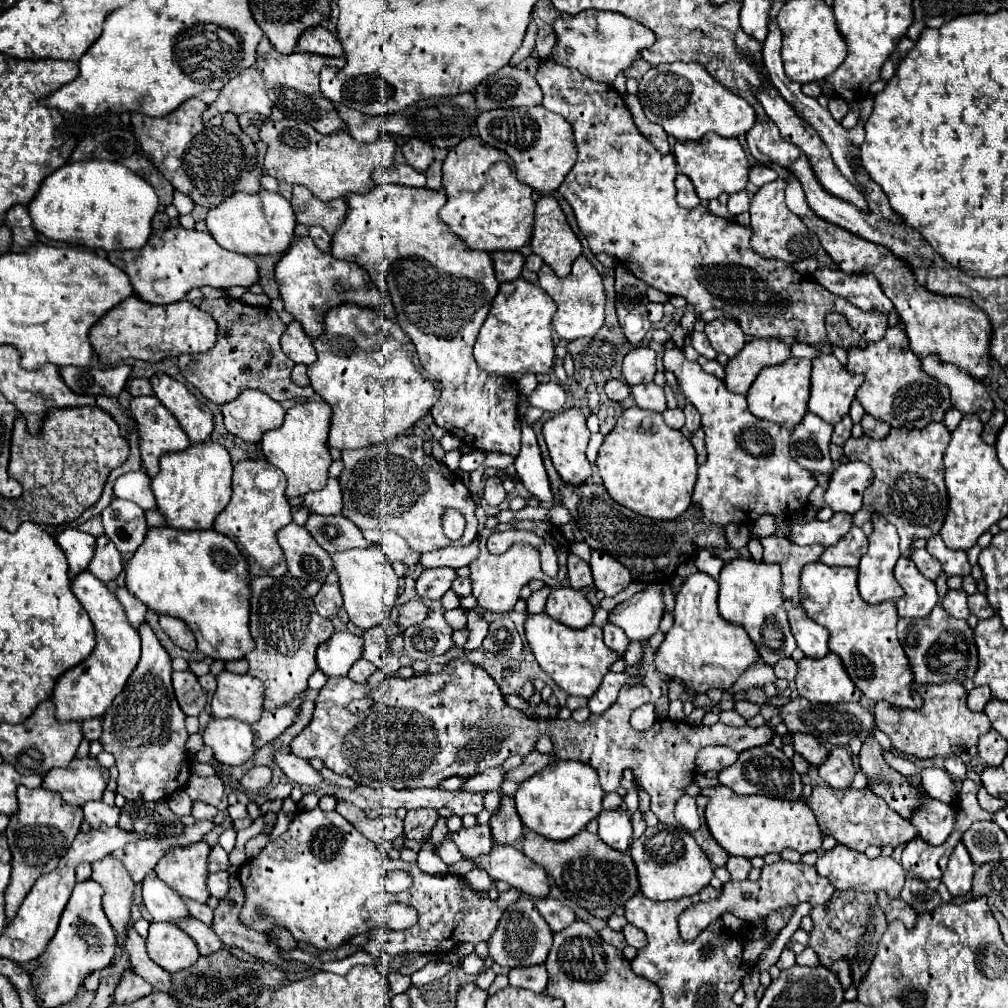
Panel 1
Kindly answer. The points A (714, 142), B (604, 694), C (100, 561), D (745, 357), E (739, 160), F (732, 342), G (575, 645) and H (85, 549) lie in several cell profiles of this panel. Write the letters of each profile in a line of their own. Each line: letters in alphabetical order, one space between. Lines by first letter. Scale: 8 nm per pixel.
A E
B
C
D
F
G
H

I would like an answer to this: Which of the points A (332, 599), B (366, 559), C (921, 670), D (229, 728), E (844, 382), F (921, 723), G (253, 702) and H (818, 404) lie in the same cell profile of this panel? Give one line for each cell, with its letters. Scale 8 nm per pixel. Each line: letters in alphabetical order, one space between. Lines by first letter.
A
B
C
D
E H
F
G

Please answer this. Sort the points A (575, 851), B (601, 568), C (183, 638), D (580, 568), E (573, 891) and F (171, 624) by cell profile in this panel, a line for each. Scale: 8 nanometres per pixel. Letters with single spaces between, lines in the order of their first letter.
A E
B
C F
D

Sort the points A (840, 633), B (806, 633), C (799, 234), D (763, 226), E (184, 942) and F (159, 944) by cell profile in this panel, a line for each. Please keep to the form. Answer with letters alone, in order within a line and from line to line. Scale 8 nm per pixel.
A
B
C D
E F

